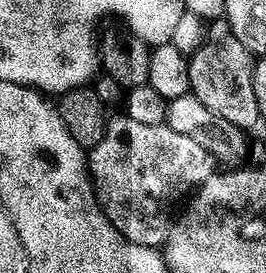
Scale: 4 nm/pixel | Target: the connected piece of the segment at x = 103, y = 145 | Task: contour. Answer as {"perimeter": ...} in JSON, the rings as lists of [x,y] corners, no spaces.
{"perimeter":[[[123,113],[118,119],[110,118],[105,124],[103,141],[99,145],[88,148],[87,170],[93,180],[93,192],[97,195],[97,204],[101,211],[135,245],[144,247],[164,248],[169,240],[170,228],[153,227],[153,207],[165,207],[176,199],[184,200],[192,196],[197,188],[207,181],[218,170],[218,160],[203,145],[191,141],[191,137],[183,137],[183,133],[175,133],[175,129],[164,125],[143,125],[139,121],[131,121]]]}

